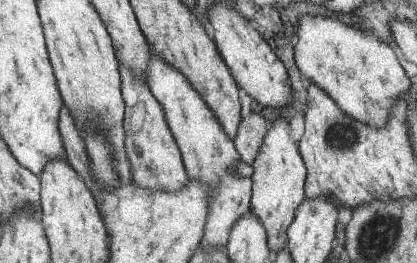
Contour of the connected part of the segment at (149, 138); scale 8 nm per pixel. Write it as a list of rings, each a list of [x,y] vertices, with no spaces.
[[[119,66],[122,91],[126,103],[124,125],[126,129],[126,154],[132,167],[134,183],[142,188],[164,192],[180,192],[188,185],[183,154],[165,121],[164,109],[152,90],[137,78],[127,66]]]

